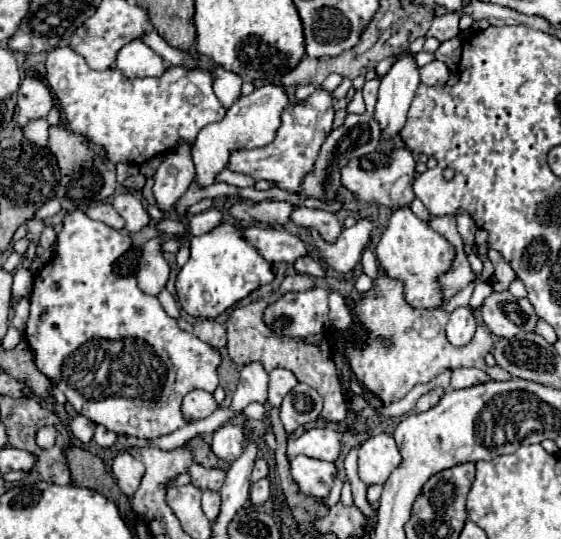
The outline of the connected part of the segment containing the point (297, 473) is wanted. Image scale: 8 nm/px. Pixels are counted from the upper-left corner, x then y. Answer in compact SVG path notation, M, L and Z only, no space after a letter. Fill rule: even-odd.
M298 456L290 462L290 474L298 484L300 492L322 500L330 494L330 488L336 480L336 464L314 460L308 456Z

